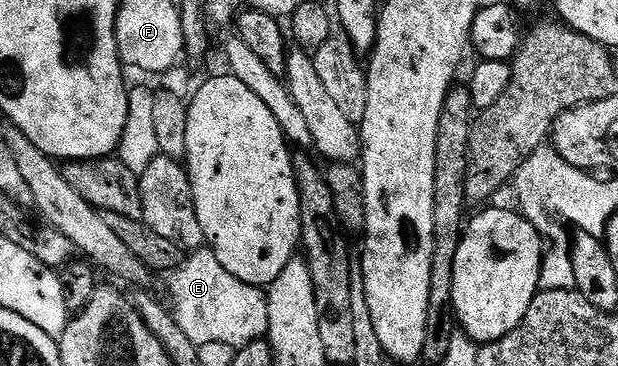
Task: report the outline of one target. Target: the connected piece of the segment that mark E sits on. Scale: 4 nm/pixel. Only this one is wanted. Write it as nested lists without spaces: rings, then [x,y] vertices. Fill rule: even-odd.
[[[208,248],[193,251],[177,270],[169,271],[168,278],[169,305],[174,319],[180,328],[184,328],[184,336],[188,336],[192,344],[199,347],[220,340],[220,344],[232,344],[237,348],[267,337],[266,290],[236,280],[236,276],[232,276]]]

